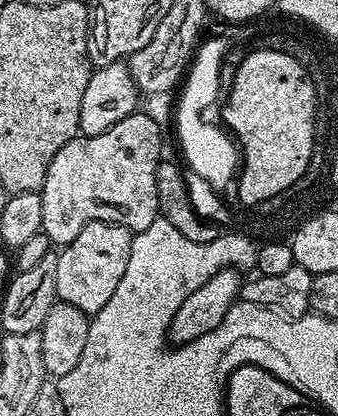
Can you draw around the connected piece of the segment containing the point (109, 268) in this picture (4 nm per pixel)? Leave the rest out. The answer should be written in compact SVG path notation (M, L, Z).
M88 223L58 254L56 297L59 302L74 305L90 317L98 314L102 305L114 297L122 273L126 273L126 261L130 261L130 245L133 232L116 223Z

